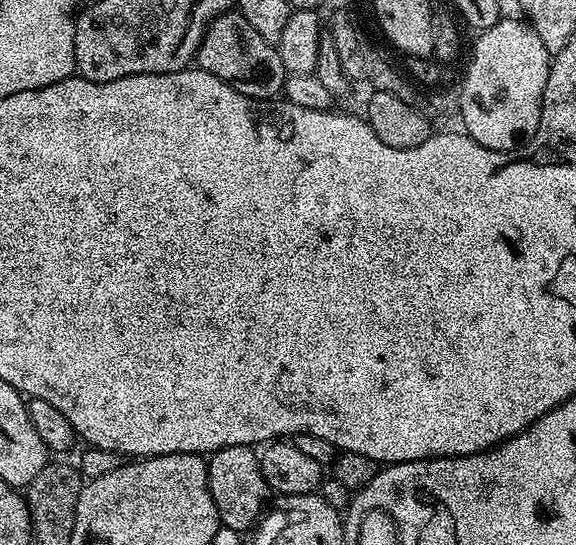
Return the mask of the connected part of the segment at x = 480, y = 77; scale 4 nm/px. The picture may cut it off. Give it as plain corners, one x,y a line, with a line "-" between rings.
502,19
494,27
479,34
472,49
472,62
462,77
464,85
464,116
460,118
463,128
482,147
510,153
531,142
540,131
540,114
544,111
544,92
548,78
550,54
542,45
538,32
527,20

